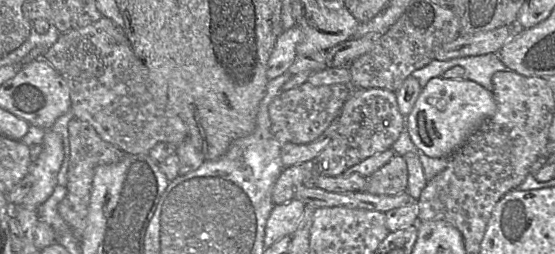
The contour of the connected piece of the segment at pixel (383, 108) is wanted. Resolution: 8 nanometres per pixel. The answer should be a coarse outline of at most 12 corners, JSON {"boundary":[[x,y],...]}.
{"boundary":[[354,88],[314,162],[318,175],[392,147],[405,128],[396,94]]}

